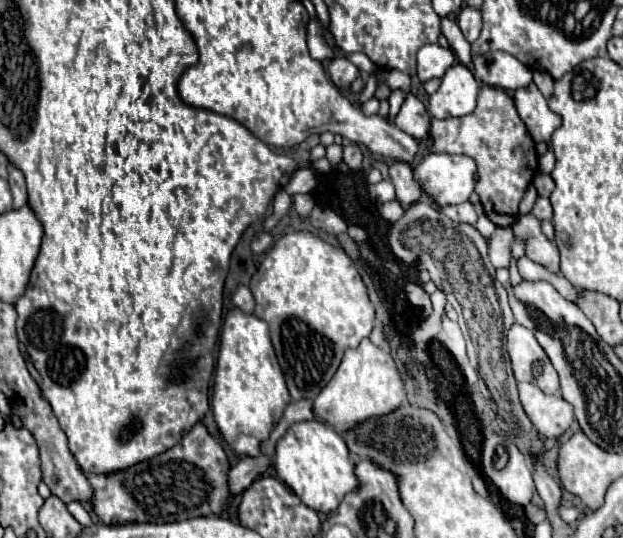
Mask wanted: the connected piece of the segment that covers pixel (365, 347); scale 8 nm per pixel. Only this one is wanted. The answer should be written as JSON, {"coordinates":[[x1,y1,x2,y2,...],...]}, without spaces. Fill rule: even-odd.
{"coordinates":[[364,339,356,349,348,349,344,353,336,375,314,399,314,413,322,423,334,427,338,433,344,433,368,417,390,413,392,409,400,407,404,399,406,389,394,357,388,351,376,347,370,339]]}

